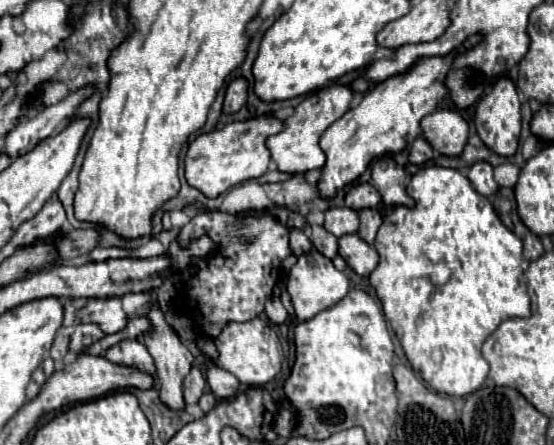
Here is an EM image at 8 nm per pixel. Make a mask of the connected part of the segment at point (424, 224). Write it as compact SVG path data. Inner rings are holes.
M428 166L428 168L422 168L416 176L412 176L410 184L408 184L408 194L410 198L414 198L416 206L414 208L406 208L405 206L394 207L394 210L384 218L378 234L376 234L376 252L380 256L380 264L376 266L374 274L370 274L370 284L372 288L376 290L380 302L382 302L382 308L384 308L384 314L390 322L390 326L394 328L404 352L406 352L406 358L408 362L412 364L412 368L416 372L420 372L420 376L438 392L438 394L448 394L448 396L468 396L472 394L474 390L480 390L482 384L486 382L488 378L488 362L482 358L482 344L484 340L504 322L504 320L510 320L510 318L528 318L530 316L530 296L528 296L528 290L526 290L526 282L522 278L522 240L510 232L502 222L500 218L496 216L492 204L488 202L488 198L484 198L482 194L478 194L470 180L460 174L458 170L454 168L442 168L442 166Z

